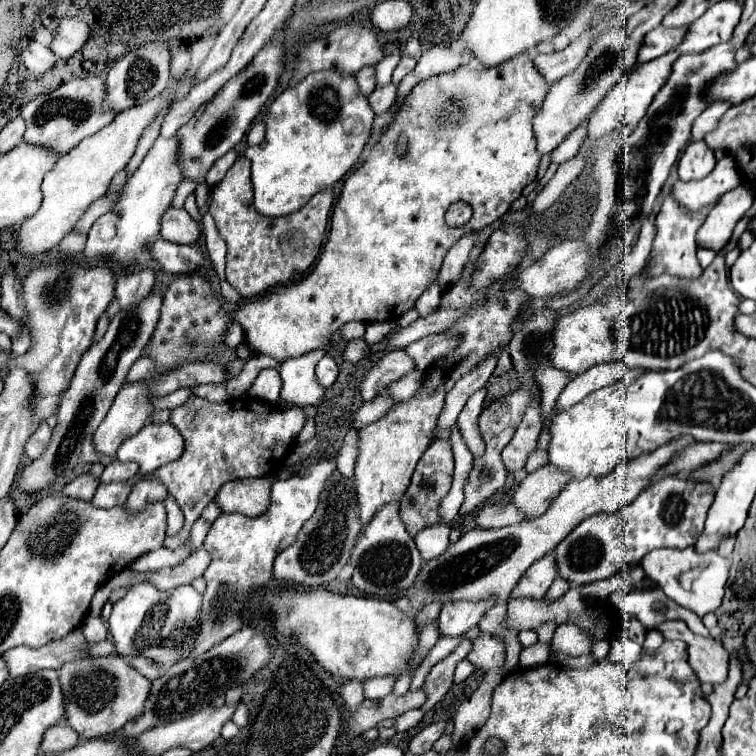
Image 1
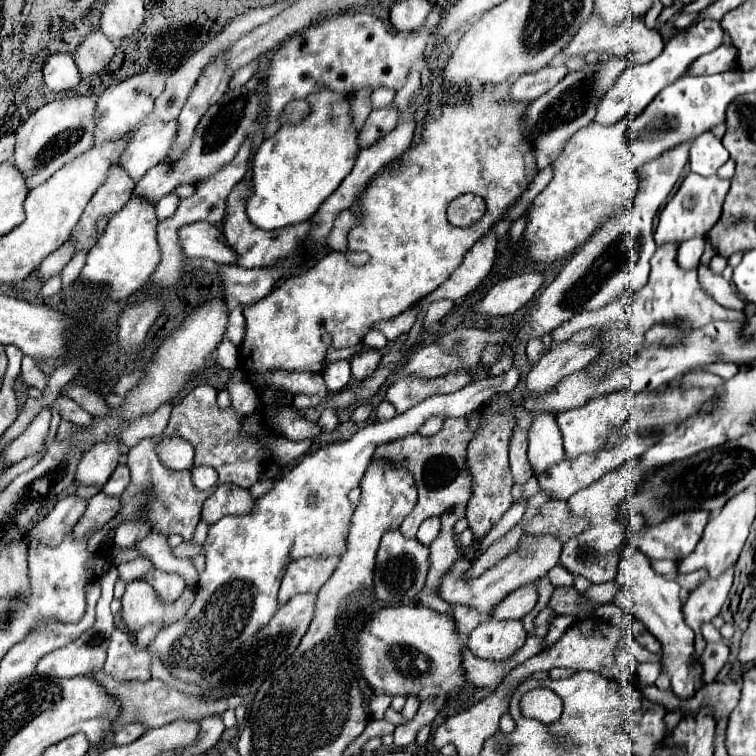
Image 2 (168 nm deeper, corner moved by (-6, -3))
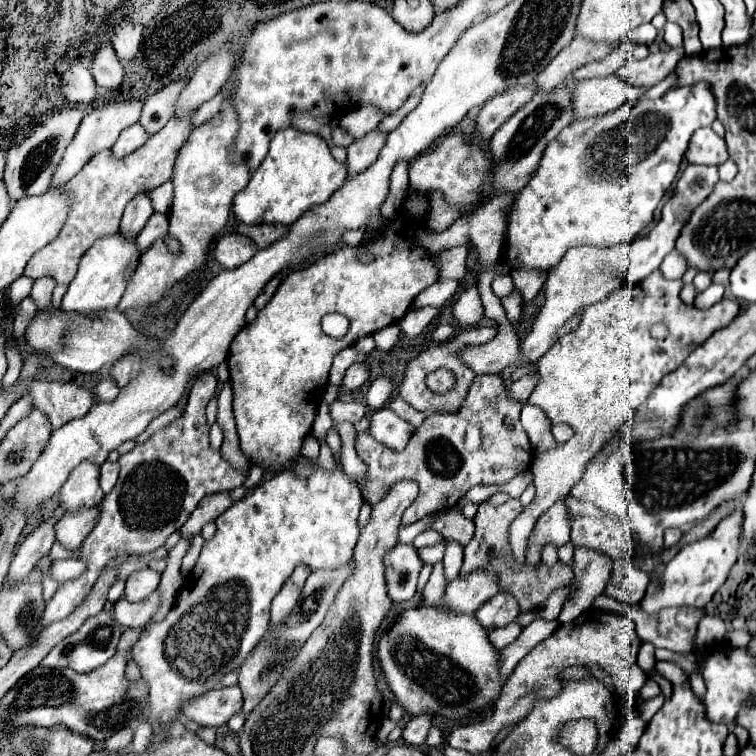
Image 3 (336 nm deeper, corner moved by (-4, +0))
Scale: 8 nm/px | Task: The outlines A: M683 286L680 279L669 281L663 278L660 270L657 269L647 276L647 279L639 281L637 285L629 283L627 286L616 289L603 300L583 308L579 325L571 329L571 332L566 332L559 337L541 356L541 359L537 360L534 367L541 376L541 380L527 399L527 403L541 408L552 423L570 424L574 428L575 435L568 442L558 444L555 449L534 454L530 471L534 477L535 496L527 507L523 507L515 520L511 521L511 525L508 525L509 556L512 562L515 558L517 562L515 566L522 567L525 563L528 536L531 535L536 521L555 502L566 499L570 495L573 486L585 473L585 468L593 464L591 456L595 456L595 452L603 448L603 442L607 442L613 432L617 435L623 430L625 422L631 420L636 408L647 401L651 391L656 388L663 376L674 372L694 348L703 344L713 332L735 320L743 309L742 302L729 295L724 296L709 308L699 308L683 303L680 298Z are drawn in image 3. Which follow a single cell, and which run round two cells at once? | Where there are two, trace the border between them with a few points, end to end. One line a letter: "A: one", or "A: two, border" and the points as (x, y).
A: one

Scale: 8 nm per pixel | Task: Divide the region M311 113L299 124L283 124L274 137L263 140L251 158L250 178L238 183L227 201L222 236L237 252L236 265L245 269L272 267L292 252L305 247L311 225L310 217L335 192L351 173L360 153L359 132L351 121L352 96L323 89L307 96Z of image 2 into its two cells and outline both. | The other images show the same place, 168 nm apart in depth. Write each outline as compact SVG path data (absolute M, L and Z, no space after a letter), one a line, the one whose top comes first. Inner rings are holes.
M323 89L307 96L311 113L299 124L283 124L274 137L263 140L251 158L250 178L252 192L245 211L253 225L263 230L274 230L310 220L320 205L335 192L351 173L360 153L359 132L351 121L352 96Z
M249 180L238 183L236 187L232 189L227 201L226 217L224 217L220 226L222 236L230 247L237 252L238 259L236 265L245 269L272 267L276 265L278 261L288 257L292 252L305 247L311 222L310 220L303 221L301 223L295 223L295 225L274 230L259 229L259 227L251 223L245 211L247 198L251 192L252 188Z

